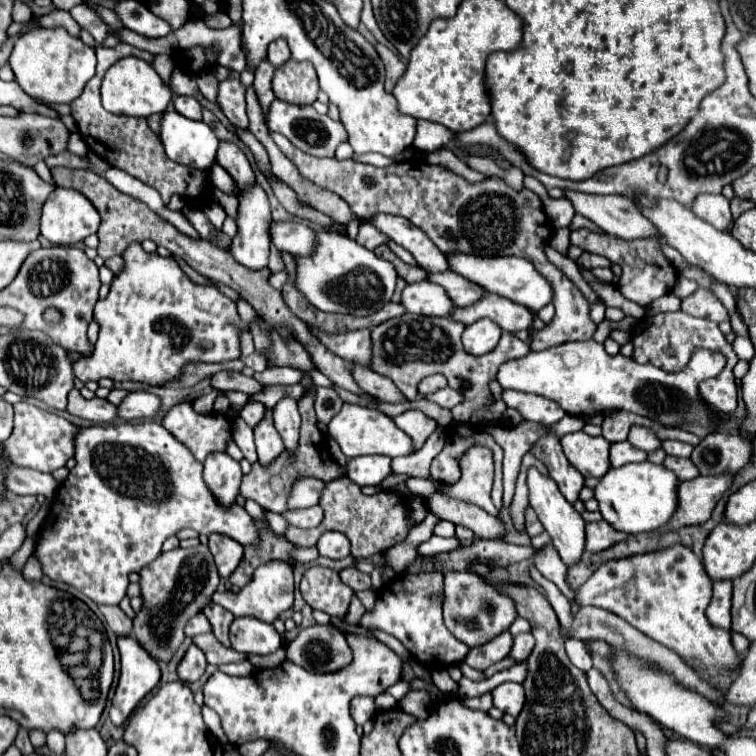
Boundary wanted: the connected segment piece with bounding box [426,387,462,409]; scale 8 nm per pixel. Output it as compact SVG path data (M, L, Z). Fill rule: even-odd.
M446 387L444 391L438 391L438 393L434 393L434 395L426 395L426 399L428 399L428 401L434 401L434 403L438 403L440 407L446 407L446 409L452 409L454 405L458 405L458 403L462 401L460 393L454 391L454 389L450 389L450 387Z

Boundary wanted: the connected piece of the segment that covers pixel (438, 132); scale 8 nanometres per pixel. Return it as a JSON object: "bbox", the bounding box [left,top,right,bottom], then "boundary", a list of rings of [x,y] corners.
{"bbox":[412,119,454,153],"boundary":[[[418,119],[418,131],[416,131],[412,145],[422,153],[430,153],[450,143],[450,139],[454,139],[454,131],[450,131],[448,127],[434,123],[434,121]]]}

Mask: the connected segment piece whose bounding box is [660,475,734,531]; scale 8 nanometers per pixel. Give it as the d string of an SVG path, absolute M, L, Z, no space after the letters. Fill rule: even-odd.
M700 475L696 479L682 481L678 487L678 509L670 523L660 527L660 531L704 523L732 481L734 475Z

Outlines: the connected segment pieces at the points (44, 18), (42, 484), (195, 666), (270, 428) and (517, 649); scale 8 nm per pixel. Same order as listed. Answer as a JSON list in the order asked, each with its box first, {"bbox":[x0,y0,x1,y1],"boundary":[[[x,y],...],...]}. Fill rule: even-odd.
[{"bbox":[37,11,81,37],"boundary":[[[55,11],[47,15],[37,16],[40,26],[46,28],[65,28],[71,35],[75,37],[80,36],[81,27],[72,18],[68,11]]]},{"bbox":[6,465,60,499],"boundary":[[[10,465],[6,471],[6,487],[16,495],[44,495],[46,499],[52,499],[60,483],[50,473]]]},{"bbox":[178,645,206,683],"boundary":[[[190,645],[184,659],[178,665],[178,677],[186,683],[198,681],[206,671],[206,657],[202,655],[202,649],[196,645]]]},{"bbox":[254,409,284,465],"boundary":[[[266,409],[262,421],[254,427],[254,439],[256,439],[256,449],[258,449],[258,461],[262,465],[268,465],[282,453],[284,443],[274,427],[272,409]]]},{"bbox":[510,631,534,661],"boundary":[[[530,631],[528,633],[520,633],[520,635],[514,637],[514,647],[512,647],[510,655],[516,661],[526,661],[528,655],[532,653],[532,649],[534,649],[534,637],[532,637],[532,633]]]}]

